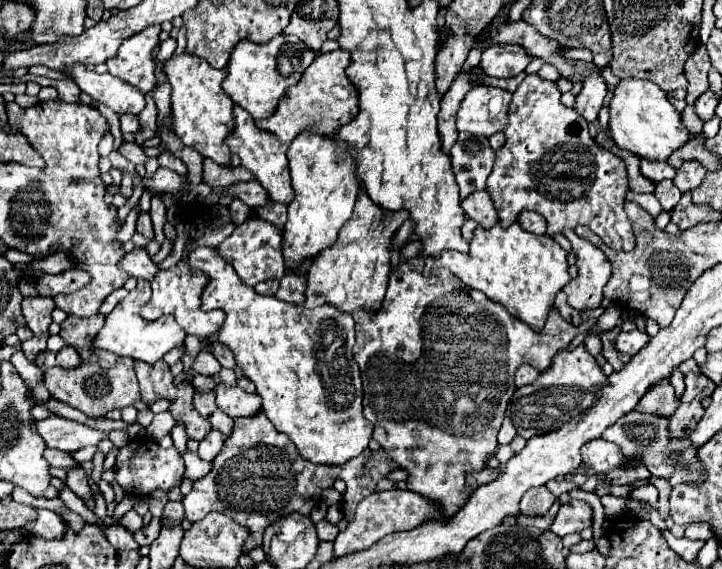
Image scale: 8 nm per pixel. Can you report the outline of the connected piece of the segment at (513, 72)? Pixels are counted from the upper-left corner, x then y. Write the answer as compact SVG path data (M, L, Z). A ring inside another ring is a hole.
M490 46L482 52L480 60L482 72L492 78L518 76L528 64L530 58L526 58L526 52L518 50L518 46Z

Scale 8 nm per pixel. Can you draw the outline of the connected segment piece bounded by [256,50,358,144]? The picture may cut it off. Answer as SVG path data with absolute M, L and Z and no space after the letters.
M346 50L318 54L302 74L300 82L292 86L286 98L278 104L274 116L270 120L260 120L256 124L262 130L276 134L286 144L290 144L298 134L306 130L312 130L314 134L336 134L344 124L348 124L358 114L358 90L346 76L346 66Z

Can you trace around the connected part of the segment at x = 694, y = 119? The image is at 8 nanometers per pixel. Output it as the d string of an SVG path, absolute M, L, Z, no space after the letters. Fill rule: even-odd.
M686 106L686 108L684 108L684 112L682 112L682 120L684 120L684 126L690 130L692 138L694 138L694 134L698 134L698 132L702 130L702 126L704 126L704 122L698 118L698 114L694 112L692 106Z

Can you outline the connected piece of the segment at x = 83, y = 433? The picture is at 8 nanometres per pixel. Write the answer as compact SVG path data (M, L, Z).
M48 416L44 420L38 420L36 430L44 438L48 448L56 448L62 452L76 452L84 446L98 444L102 438L108 438L108 432L98 432L60 416Z

